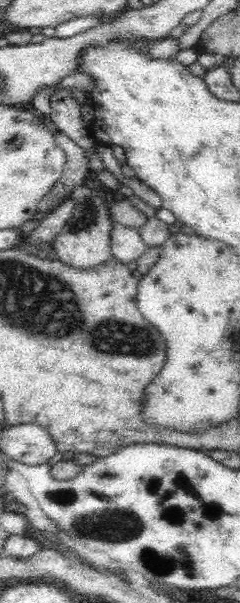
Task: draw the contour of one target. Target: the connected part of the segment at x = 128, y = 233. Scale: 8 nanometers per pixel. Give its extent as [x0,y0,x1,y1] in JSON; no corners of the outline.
[108,211,148,266]

